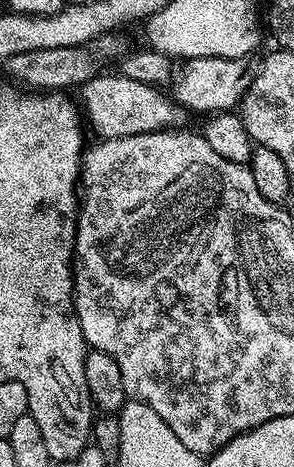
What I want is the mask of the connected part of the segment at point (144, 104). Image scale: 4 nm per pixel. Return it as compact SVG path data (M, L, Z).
M100 73L80 86L79 101L86 122L93 127L100 138L126 138L127 135L154 133L159 129L171 131L182 128L188 112L170 96L165 96L156 86L146 85L138 80L127 79L120 73Z

